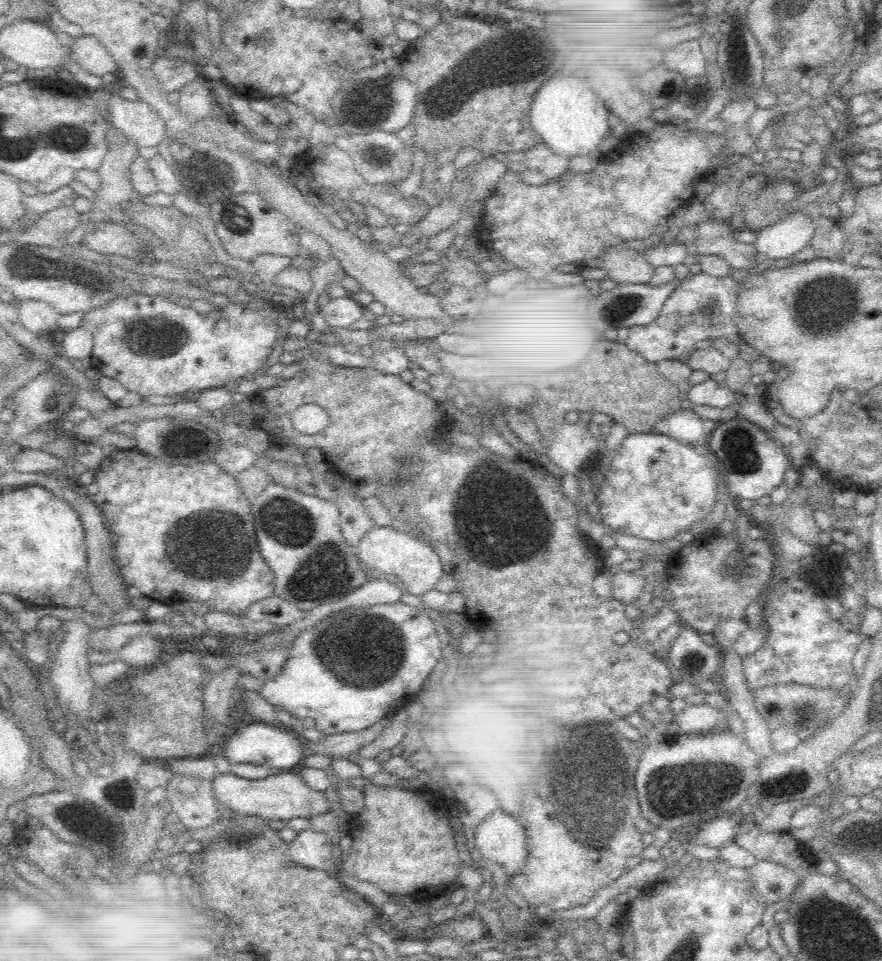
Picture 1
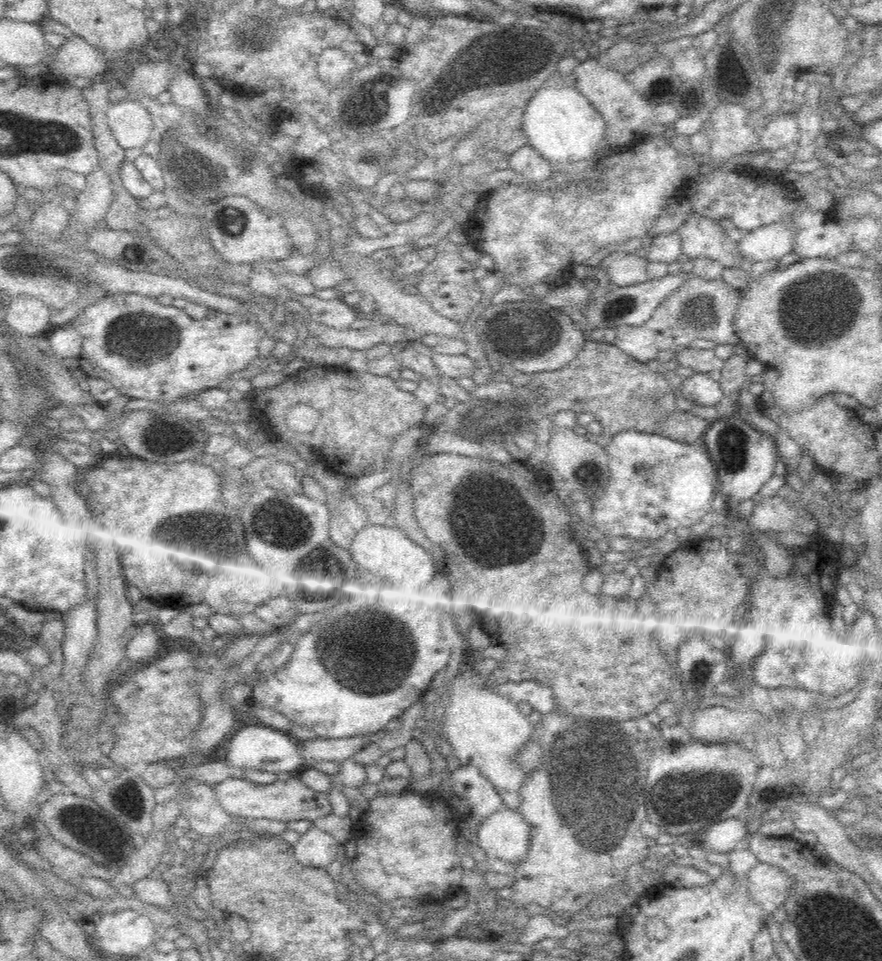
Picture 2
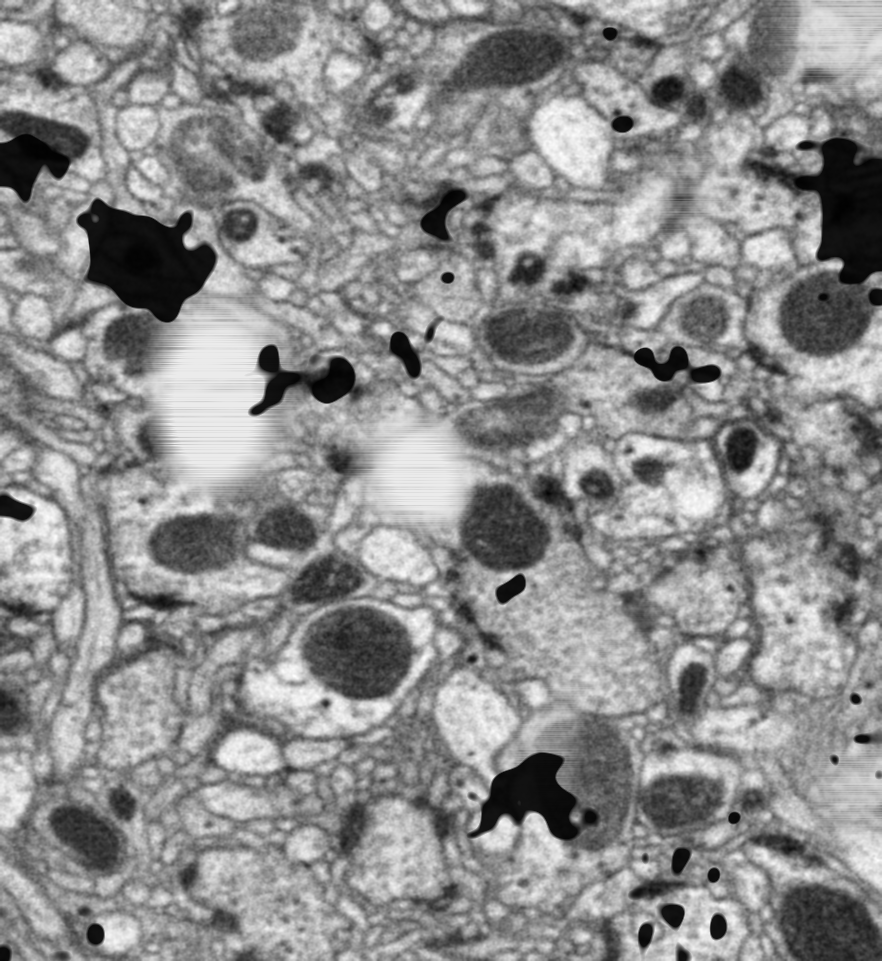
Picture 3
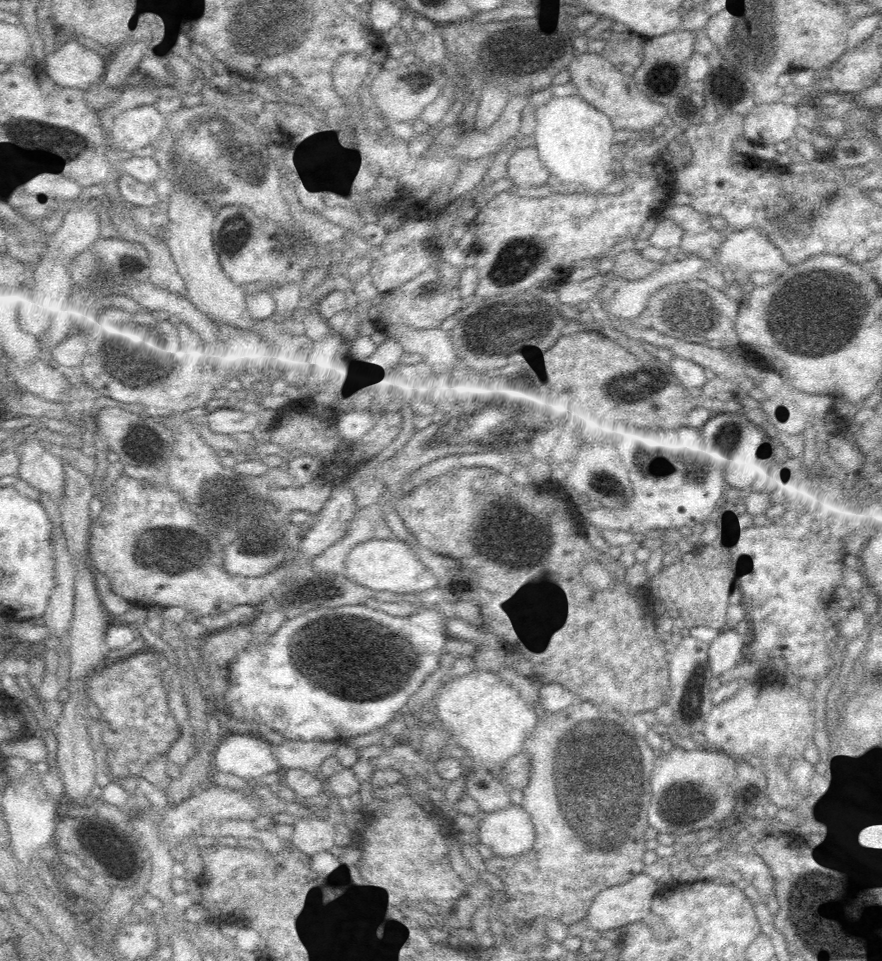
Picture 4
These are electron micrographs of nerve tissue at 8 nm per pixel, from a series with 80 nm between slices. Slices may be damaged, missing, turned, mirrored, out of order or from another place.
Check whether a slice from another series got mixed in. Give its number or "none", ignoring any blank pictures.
none

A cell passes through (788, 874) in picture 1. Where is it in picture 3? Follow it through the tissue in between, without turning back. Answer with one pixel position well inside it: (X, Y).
(751, 884)

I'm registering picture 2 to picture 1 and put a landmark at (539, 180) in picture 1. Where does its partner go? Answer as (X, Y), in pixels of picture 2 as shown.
(532, 179)

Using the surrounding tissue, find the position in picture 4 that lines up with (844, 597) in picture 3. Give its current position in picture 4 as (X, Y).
(830, 582)

